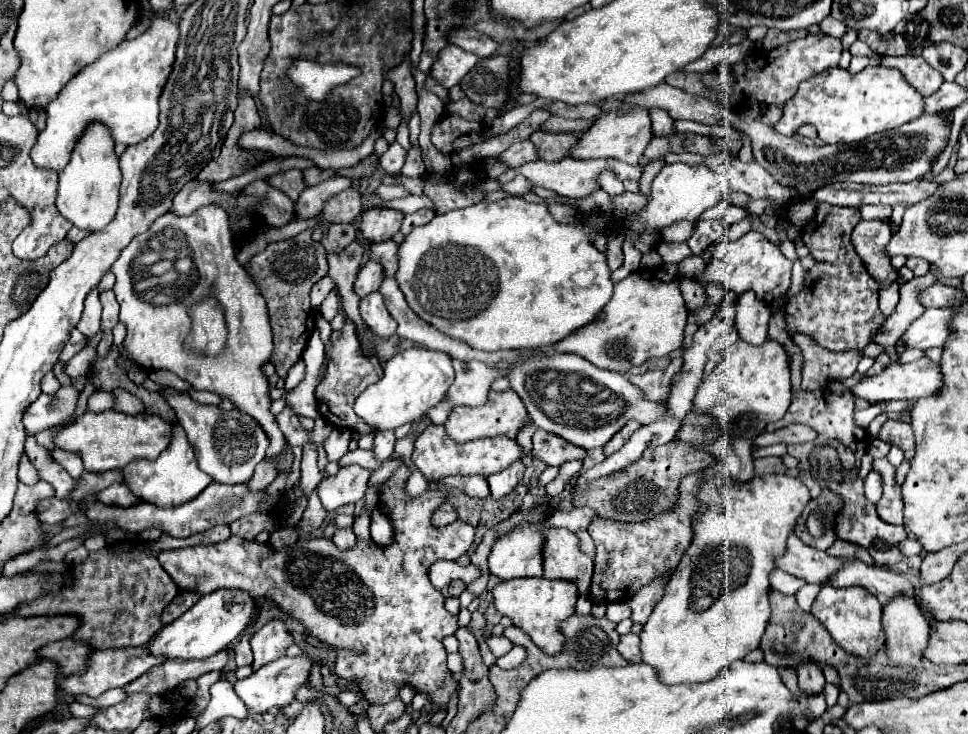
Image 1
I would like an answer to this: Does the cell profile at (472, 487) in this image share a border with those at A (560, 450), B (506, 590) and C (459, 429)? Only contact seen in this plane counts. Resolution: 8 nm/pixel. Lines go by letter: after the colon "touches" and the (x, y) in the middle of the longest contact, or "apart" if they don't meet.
A: apart
B: apart
C: apart

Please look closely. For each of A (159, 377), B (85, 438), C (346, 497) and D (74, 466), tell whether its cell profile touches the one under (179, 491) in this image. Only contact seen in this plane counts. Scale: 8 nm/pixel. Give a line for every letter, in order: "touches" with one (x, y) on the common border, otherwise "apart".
A: apart
B: touches (159, 454)
C: apart
D: apart

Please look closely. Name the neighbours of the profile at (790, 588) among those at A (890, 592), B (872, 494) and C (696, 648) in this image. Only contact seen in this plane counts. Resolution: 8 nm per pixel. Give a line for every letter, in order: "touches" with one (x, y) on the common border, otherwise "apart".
A: apart
B: apart
C: touches (769, 578)

